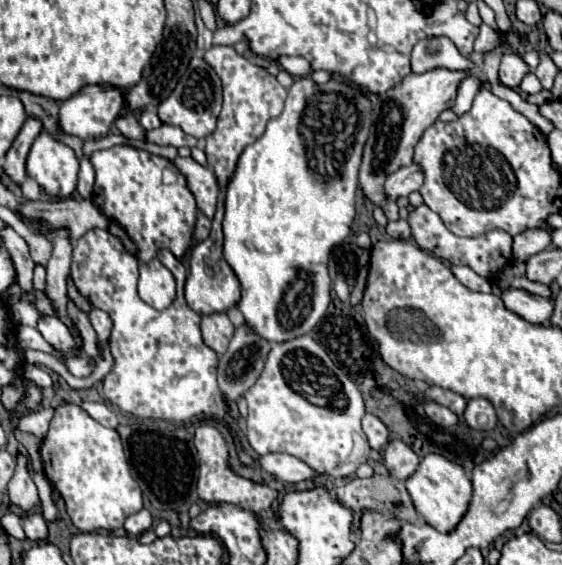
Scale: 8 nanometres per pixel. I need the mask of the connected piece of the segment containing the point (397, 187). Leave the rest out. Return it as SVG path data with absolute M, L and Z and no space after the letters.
M412 163L408 167L400 167L392 175L388 175L388 179L384 183L384 195L388 199L396 201L398 197L406 197L412 191L418 191L422 181L424 181L424 175L422 175L420 165Z

